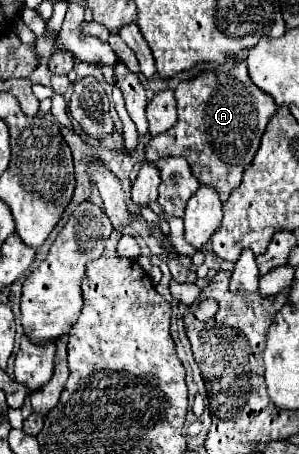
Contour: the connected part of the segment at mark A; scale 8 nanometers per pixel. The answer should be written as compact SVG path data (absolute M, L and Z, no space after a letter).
M237 63L225 83L217 83L219 79L215 73L203 73L191 81L181 81L175 89L179 113L177 127L165 135L151 137L145 149L145 157L151 163L165 155L187 159L199 183L213 187L221 203L225 203L231 191L241 183L245 169L253 163L269 119L277 113L273 99L249 83L245 67L245 63Z

